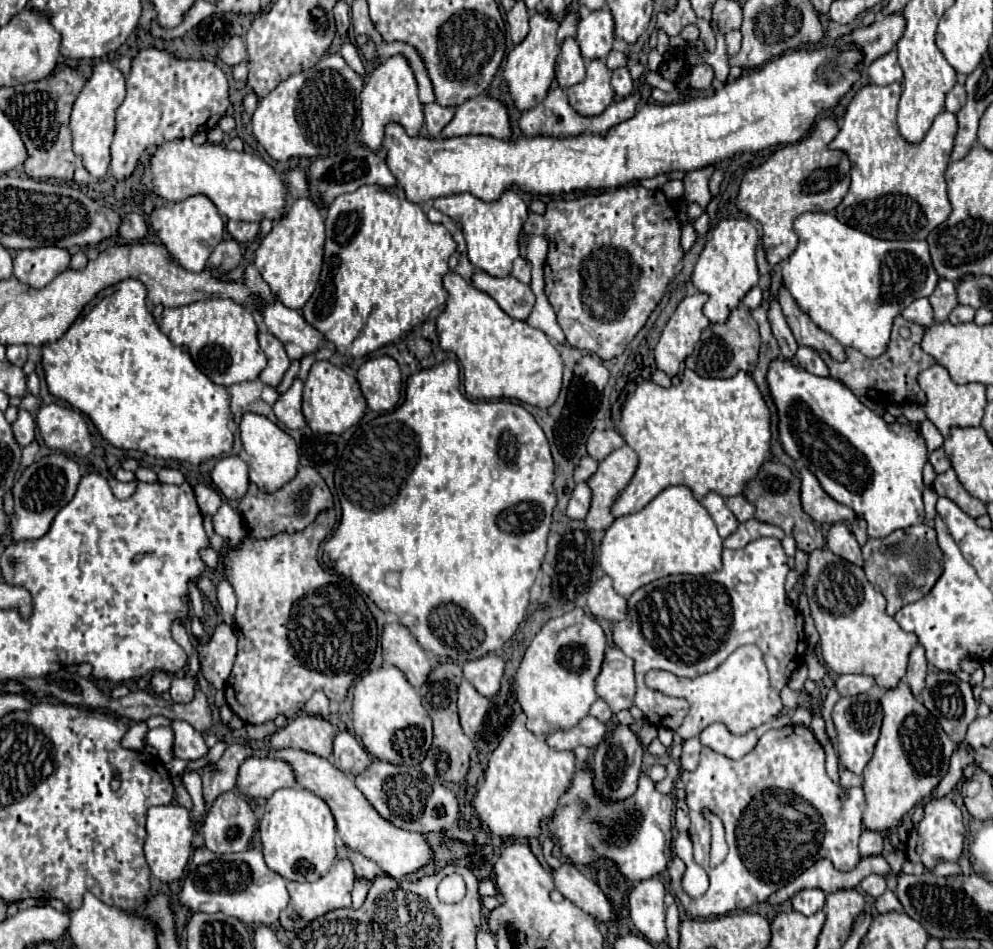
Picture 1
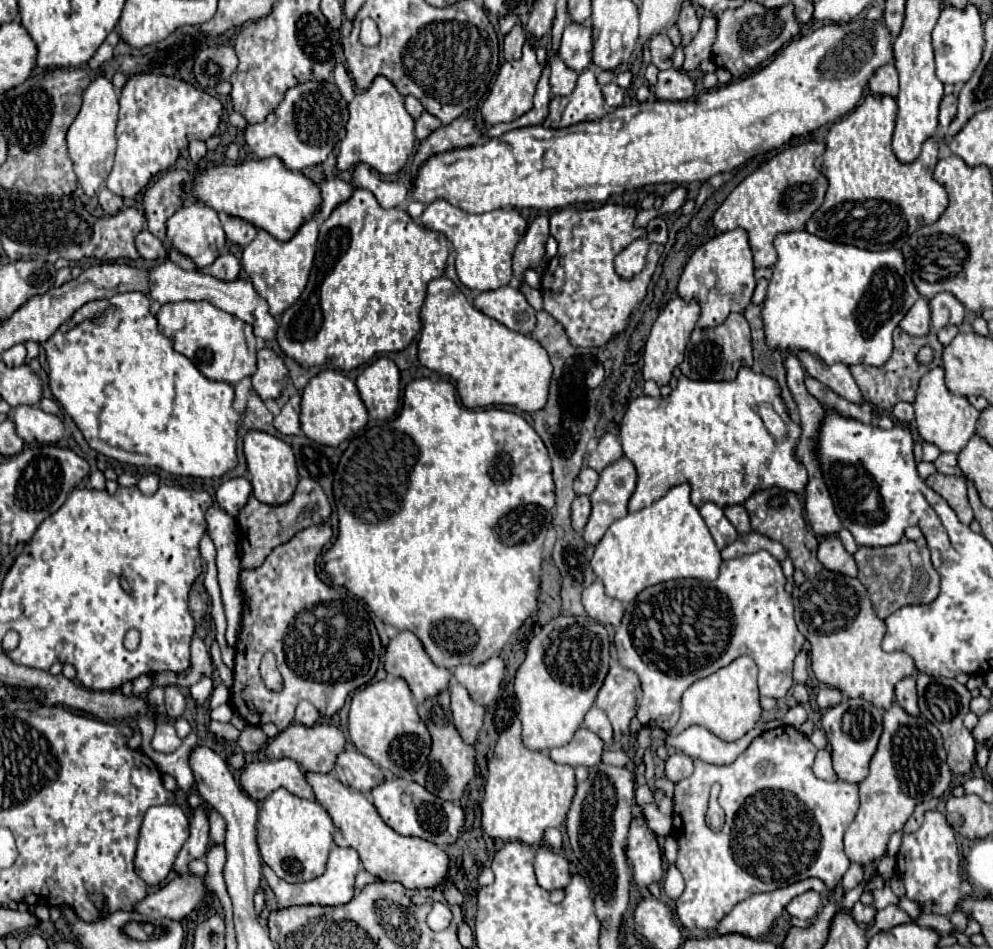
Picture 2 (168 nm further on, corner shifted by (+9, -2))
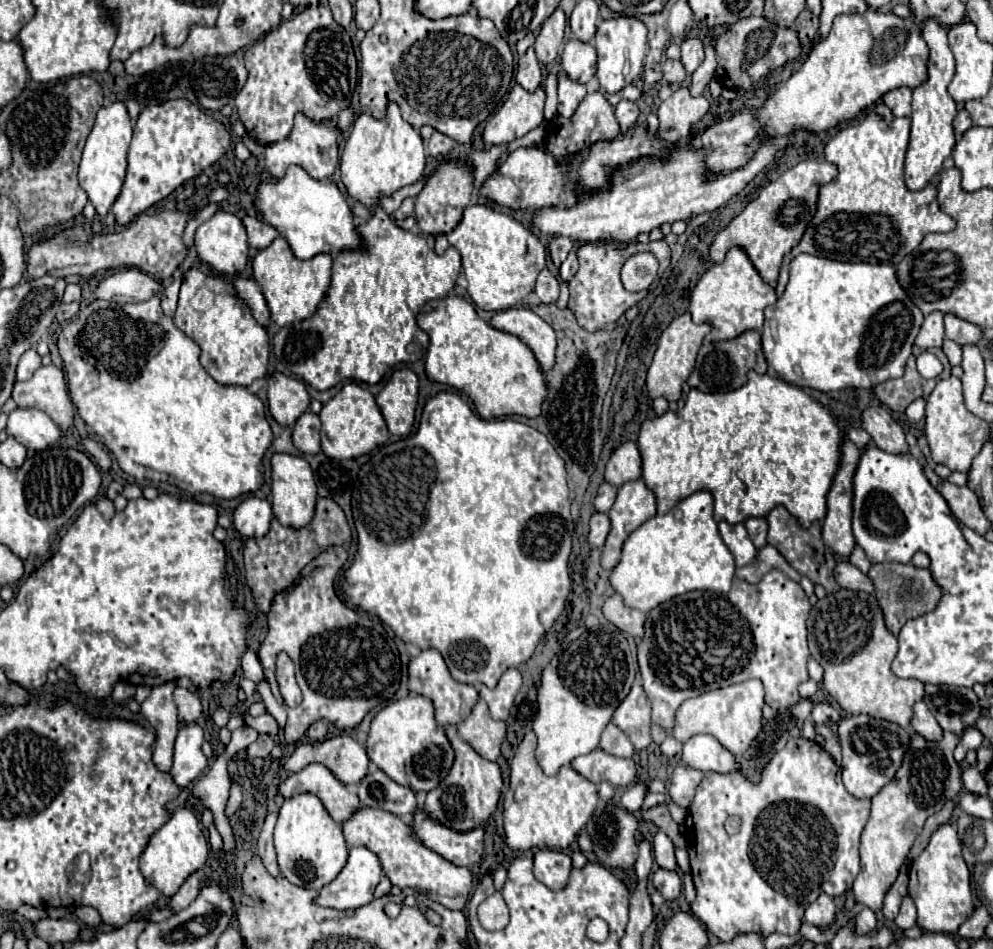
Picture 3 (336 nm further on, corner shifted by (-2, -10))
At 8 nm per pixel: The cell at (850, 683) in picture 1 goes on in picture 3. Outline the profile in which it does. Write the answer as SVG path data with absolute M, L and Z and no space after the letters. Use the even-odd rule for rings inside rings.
M821 702L821 704L817 704L817 706L813 708L811 718L813 718L815 724L827 724L827 726L829 726L829 724L839 722L839 712L837 712L837 708L835 708L833 704Z

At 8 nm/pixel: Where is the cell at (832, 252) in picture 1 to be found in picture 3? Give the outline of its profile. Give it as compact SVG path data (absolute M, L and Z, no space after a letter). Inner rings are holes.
M799 254L791 260L789 264L789 284L783 292L783 296L777 300L775 306L769 306L765 310L765 328L763 328L763 352L771 368L777 372L779 378L797 384L797 386L809 386L821 392L829 390L845 390L845 388L871 388L879 382L885 382L889 378L899 378L903 376L905 362L911 356L911 346L913 340L923 324L923 312L911 302L907 292L903 292L897 276L895 276L895 266L893 264L863 264L863 262L837 262L831 258L823 256L811 256L811 254Z

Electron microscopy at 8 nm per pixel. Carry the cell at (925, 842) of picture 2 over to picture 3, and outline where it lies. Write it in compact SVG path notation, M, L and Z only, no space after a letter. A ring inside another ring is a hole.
M943 824L933 832L927 848L913 860L911 876L915 878L909 878L909 896L917 906L917 926L925 932L957 932L973 912L973 898L971 874L961 854L961 840L951 824Z

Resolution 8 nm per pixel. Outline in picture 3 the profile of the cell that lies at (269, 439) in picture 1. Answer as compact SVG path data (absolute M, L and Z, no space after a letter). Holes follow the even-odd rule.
M275 452L271 456L271 506L273 506L275 518L283 526L301 528L313 518L315 502L317 502L317 488L313 482L309 462L301 456Z

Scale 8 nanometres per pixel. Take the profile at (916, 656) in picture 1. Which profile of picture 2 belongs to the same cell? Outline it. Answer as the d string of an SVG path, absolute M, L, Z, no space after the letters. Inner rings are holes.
M908 676L904 680L900 680L900 684L896 684L896 702L910 714L910 716L918 716L918 698L916 698L916 680L914 676Z

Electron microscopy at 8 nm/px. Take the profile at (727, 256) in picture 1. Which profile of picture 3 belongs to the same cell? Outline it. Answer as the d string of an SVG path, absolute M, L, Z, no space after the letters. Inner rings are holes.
M739 246L731 248L721 264L713 264L697 282L691 294L689 312L695 322L707 322L711 332L707 334L707 342L731 340L745 330L761 330L763 328L763 310L769 304L775 304L775 290L763 282L757 268L751 264L747 252Z

